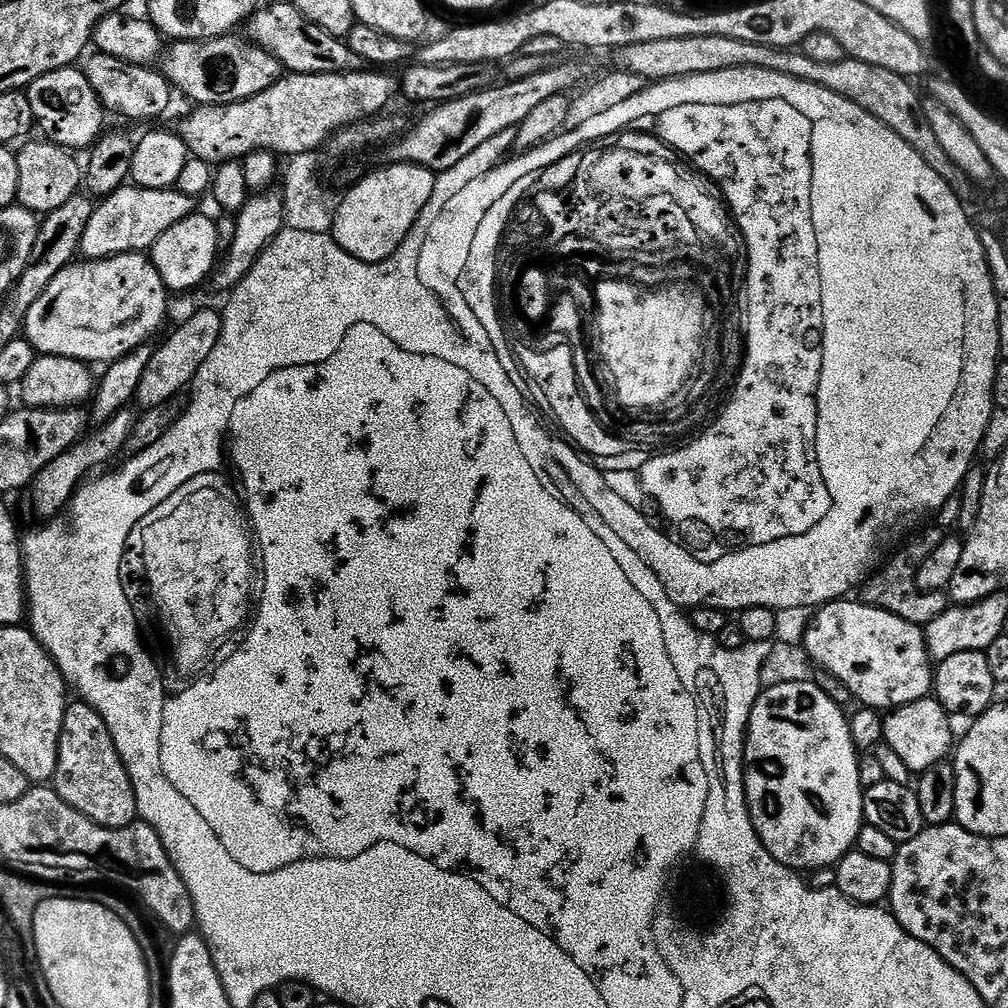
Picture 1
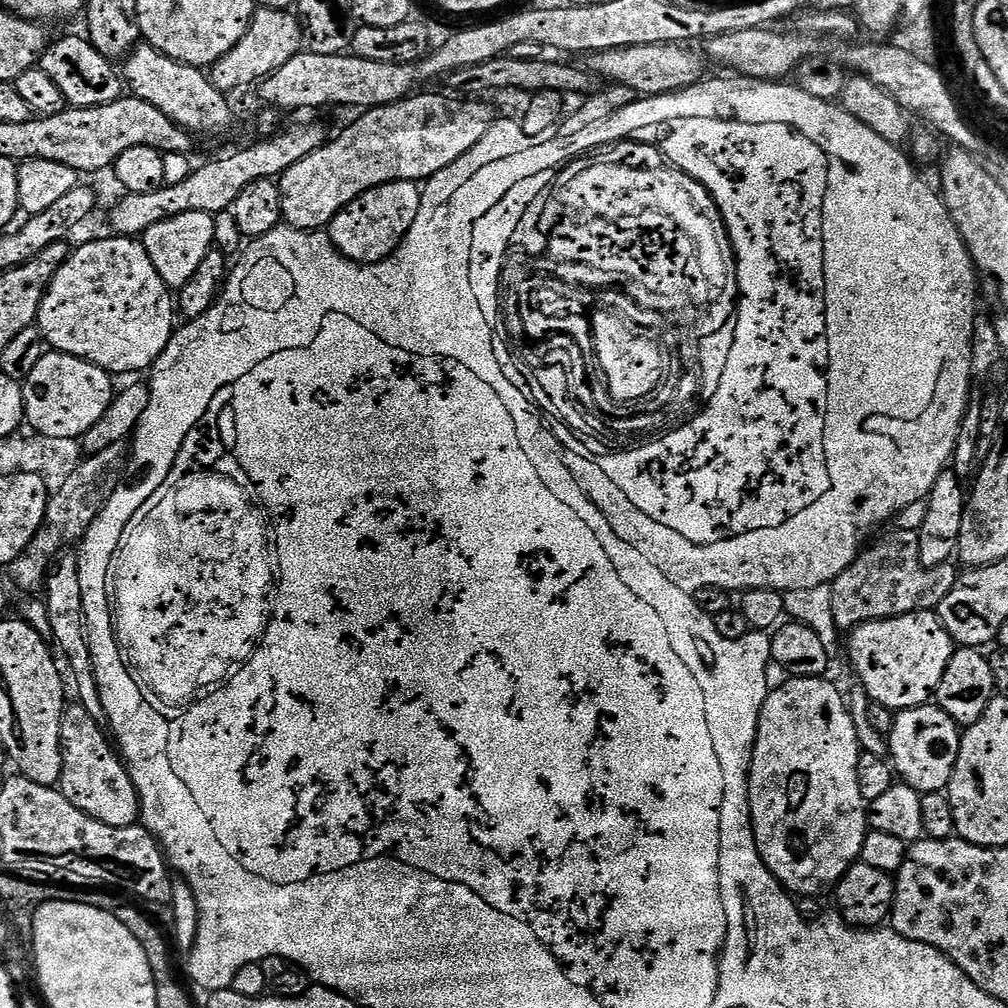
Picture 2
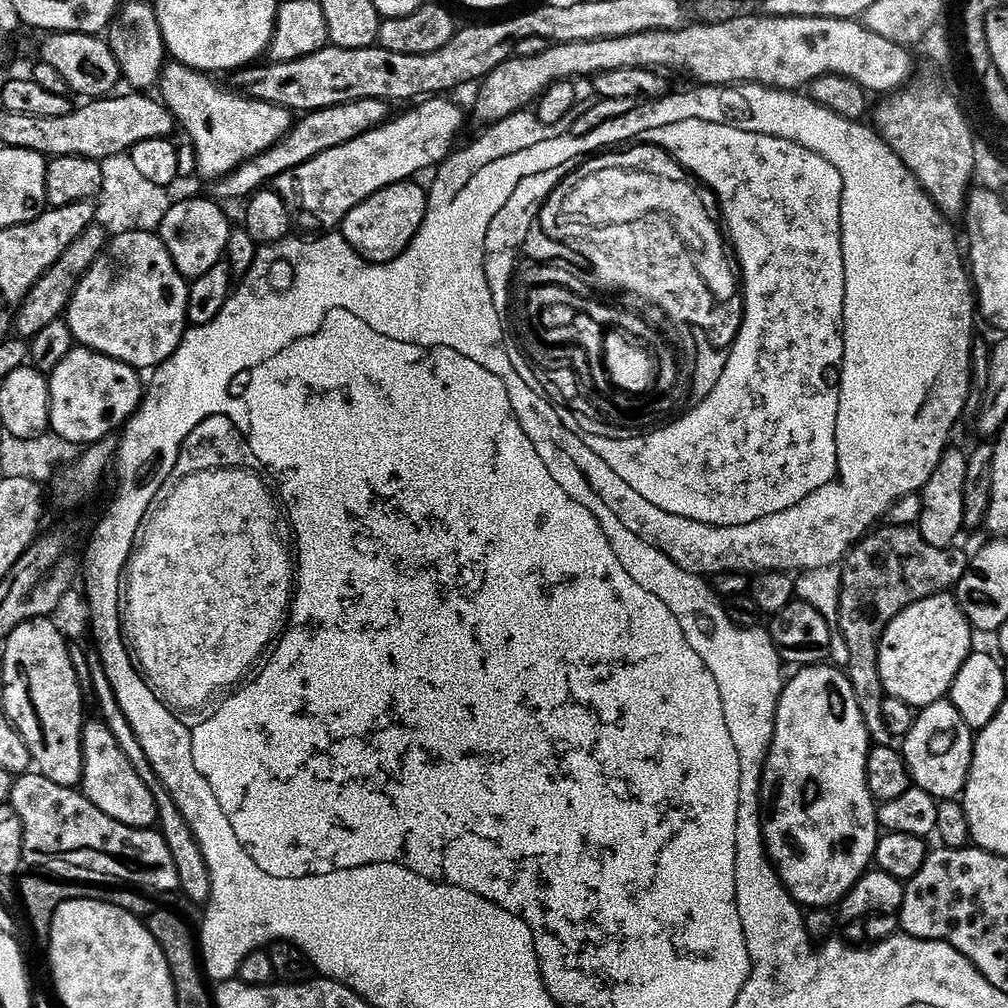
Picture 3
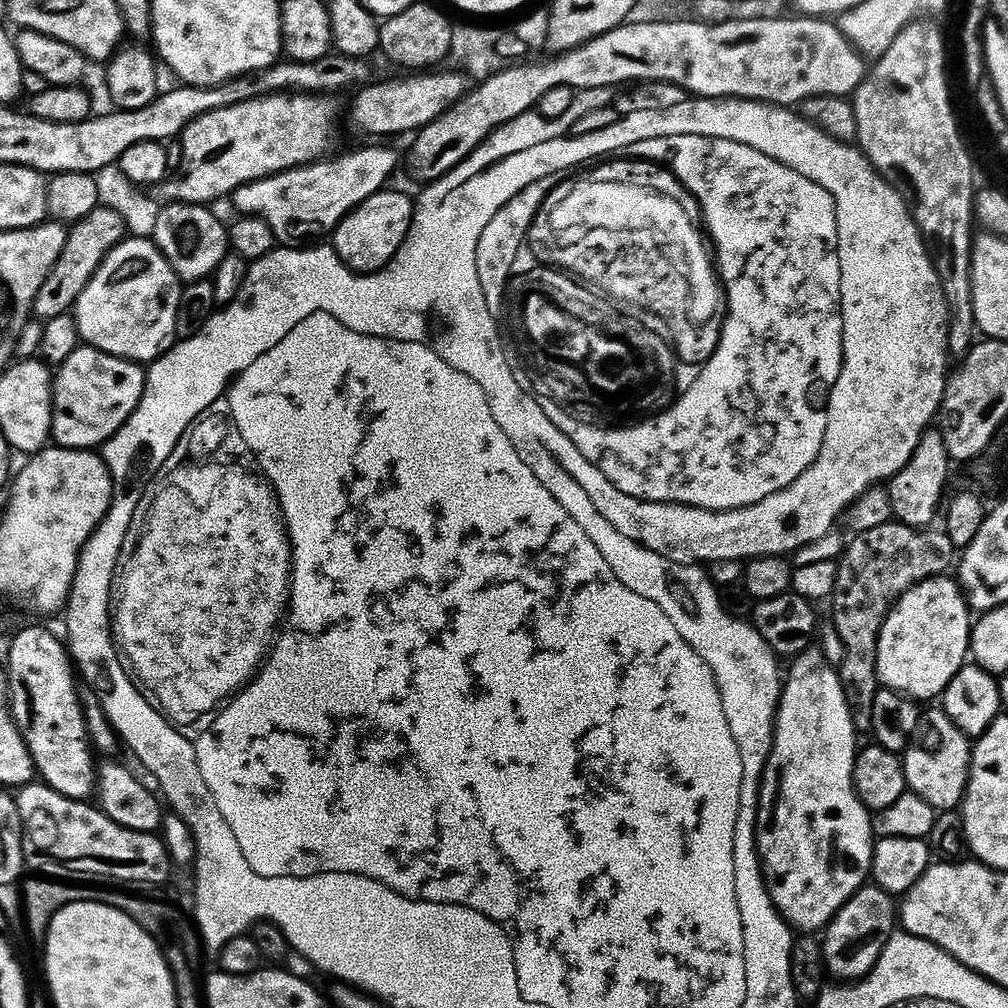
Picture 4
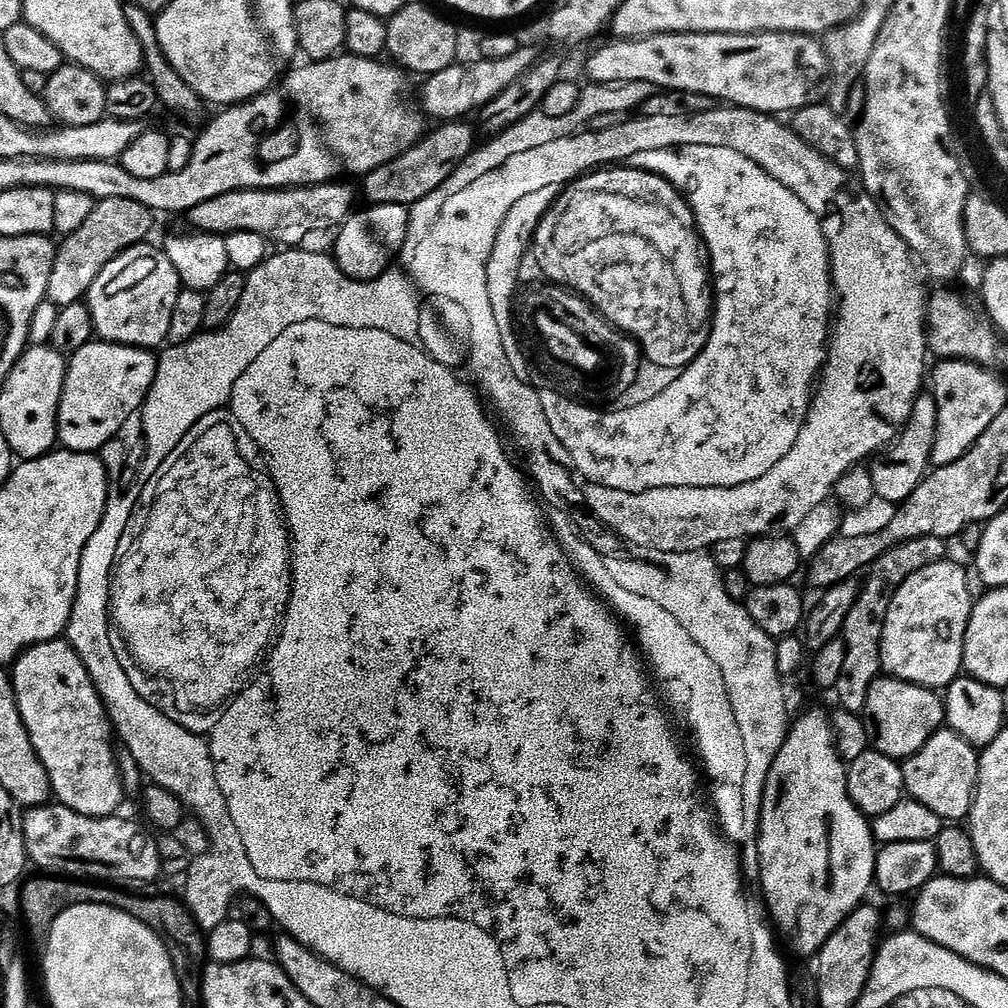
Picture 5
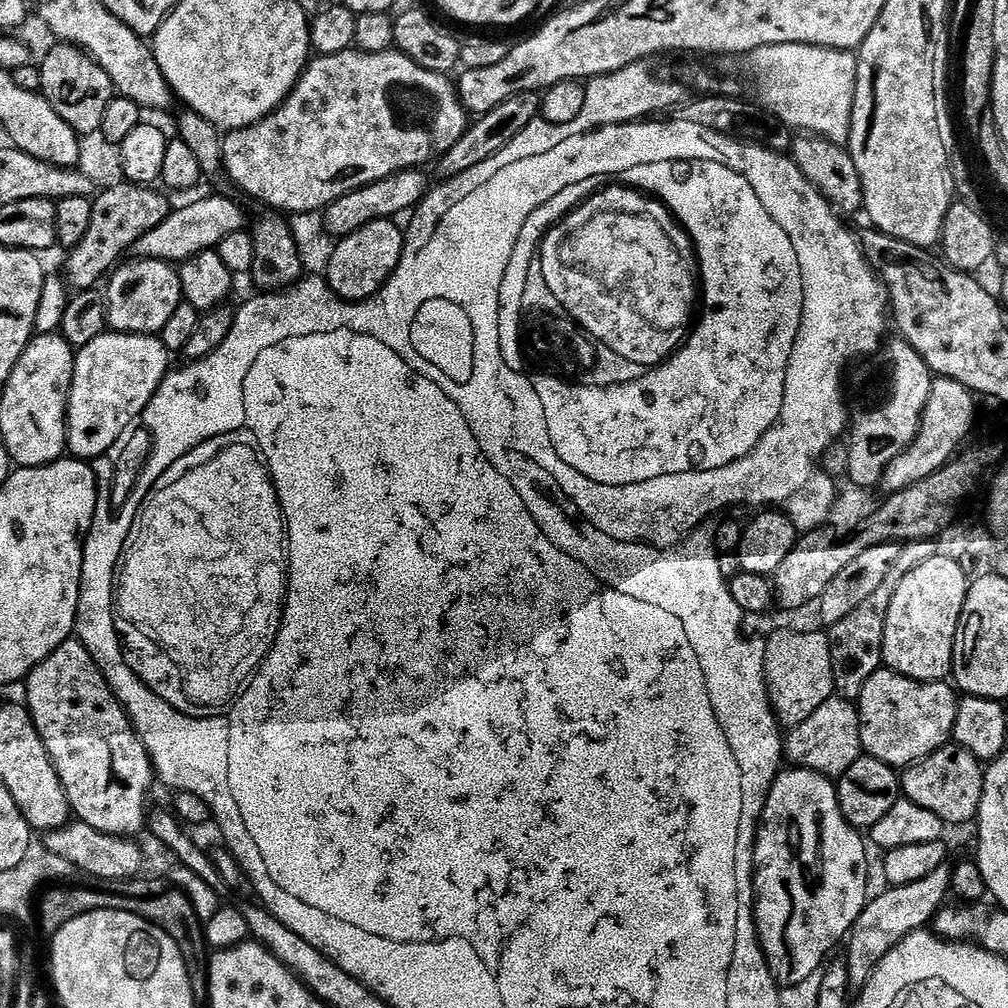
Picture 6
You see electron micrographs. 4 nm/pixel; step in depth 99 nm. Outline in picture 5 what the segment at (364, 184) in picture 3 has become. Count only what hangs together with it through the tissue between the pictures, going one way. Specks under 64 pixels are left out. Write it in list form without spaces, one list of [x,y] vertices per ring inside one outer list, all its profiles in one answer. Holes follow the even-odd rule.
[[[344,182],[313,184],[307,188],[246,188],[194,206],[187,212],[186,220],[195,231],[212,232],[215,236],[254,230],[254,234],[267,236],[275,243],[277,240],[280,246],[299,246],[310,230],[340,228],[353,208],[352,192]]]

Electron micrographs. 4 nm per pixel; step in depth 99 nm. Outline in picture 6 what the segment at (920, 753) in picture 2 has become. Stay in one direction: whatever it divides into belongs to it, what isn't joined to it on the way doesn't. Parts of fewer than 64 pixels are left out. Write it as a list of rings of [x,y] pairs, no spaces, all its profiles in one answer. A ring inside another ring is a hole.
[[[945,746],[917,764],[909,764],[903,769],[902,792],[918,806],[938,814],[938,818],[942,818],[945,825],[971,825],[980,810],[984,774],[985,769],[974,754],[959,746]]]

